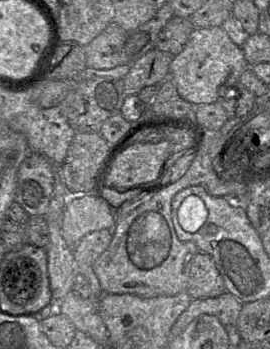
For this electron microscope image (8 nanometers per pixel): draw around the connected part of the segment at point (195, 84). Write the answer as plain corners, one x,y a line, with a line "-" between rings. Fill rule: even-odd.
222,26
196,27
191,32
183,50
173,56
170,77
178,94
193,106
202,106
218,101
222,88
236,85
248,66
242,46
236,45

